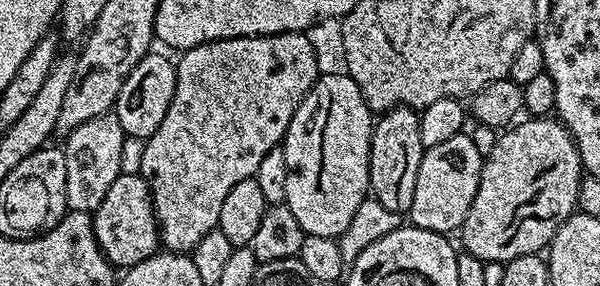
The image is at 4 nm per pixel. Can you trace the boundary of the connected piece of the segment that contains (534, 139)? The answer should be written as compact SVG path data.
M534 116L525 120L506 128L498 136L494 149L482 164L479 191L459 230L461 241L465 244L462 245L464 252L484 262L504 263L519 255L540 254L552 241L555 231L559 231L561 224L577 209L583 170L576 141L564 125L552 116Z

